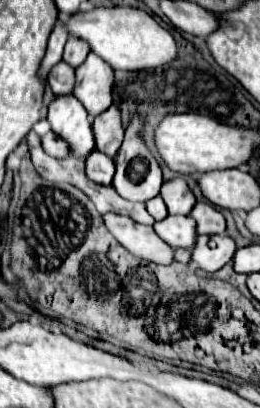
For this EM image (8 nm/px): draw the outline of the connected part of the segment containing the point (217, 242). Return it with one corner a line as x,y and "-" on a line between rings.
226,234
198,236
196,238
196,246
192,250
192,260
198,264
200,270
204,270
204,272
216,272
226,262
232,260
234,252
236,252
236,244

